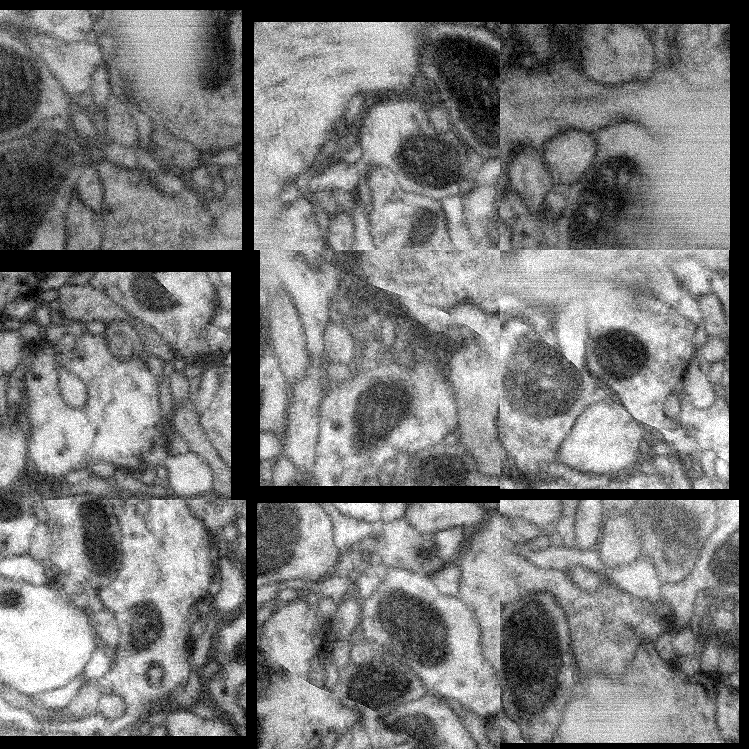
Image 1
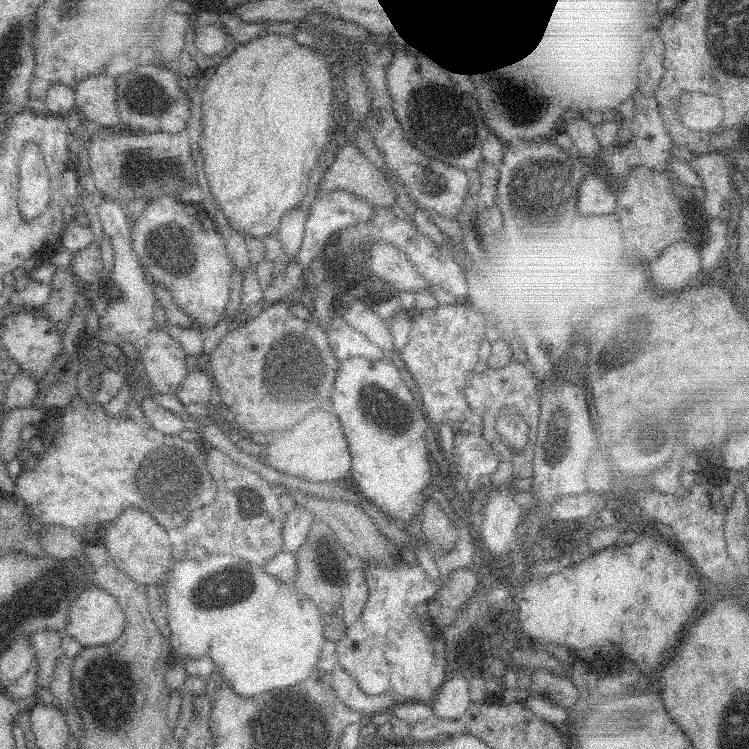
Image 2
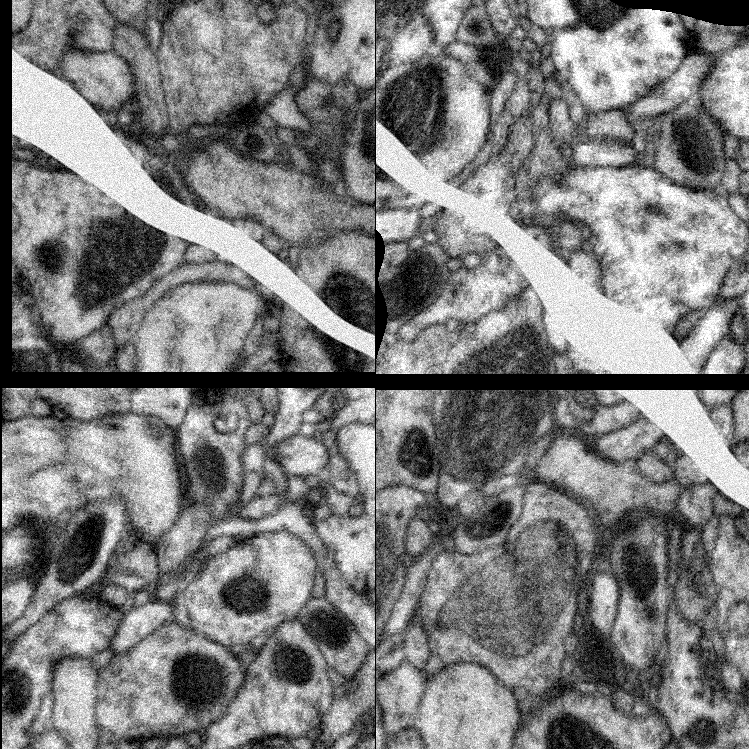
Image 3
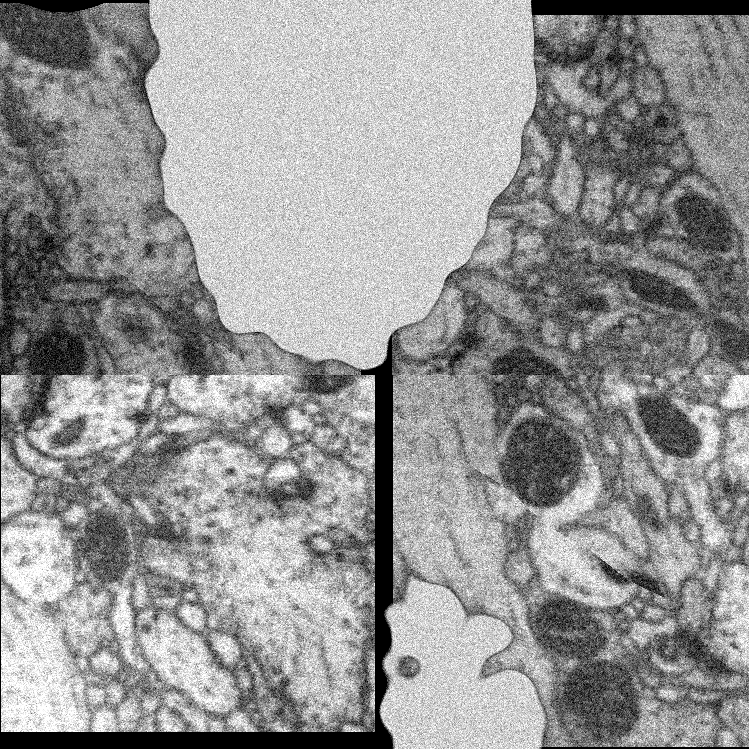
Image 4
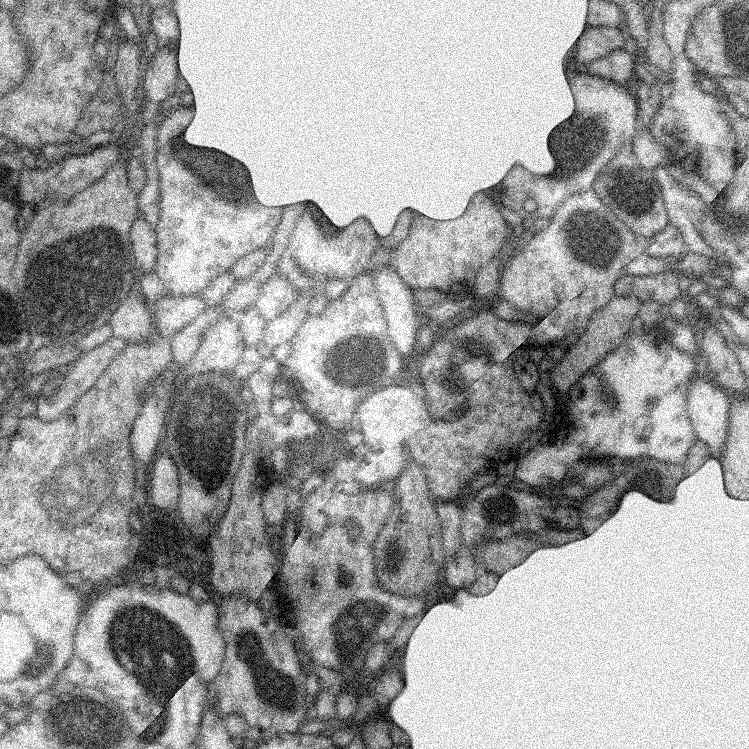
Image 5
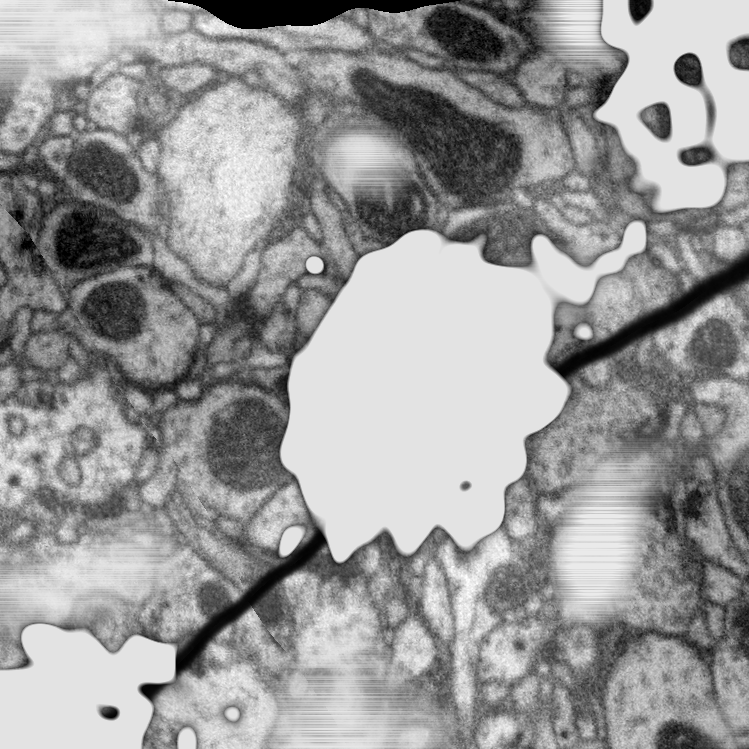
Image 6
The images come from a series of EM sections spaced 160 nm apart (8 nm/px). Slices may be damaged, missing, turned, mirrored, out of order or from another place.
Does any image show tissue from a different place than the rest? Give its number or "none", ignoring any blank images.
4

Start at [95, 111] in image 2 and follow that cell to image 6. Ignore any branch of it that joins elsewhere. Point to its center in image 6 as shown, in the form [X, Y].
[54, 153]

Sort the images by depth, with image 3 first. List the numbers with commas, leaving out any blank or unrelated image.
3, 5, 1, 6, 2

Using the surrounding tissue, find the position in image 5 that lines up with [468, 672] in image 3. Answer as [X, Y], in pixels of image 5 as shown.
[24, 555]

